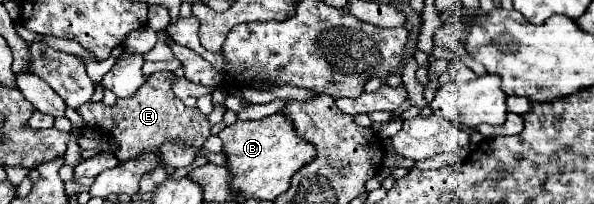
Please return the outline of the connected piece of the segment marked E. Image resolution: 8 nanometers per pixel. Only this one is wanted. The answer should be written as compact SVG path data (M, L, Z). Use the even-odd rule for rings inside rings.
M159 71L147 77L147 81L143 83L141 89L137 89L135 95L127 97L127 99L117 99L117 103L113 107L107 107L103 101L99 103L85 103L77 109L77 113L81 115L81 119L85 121L87 127L91 129L99 129L105 131L105 135L109 135L111 139L117 139L117 159L129 161L133 157L139 157L145 151L157 151L161 147L161 143L165 143L167 139L183 139L187 145L193 147L203 147L203 143L209 137L209 121L207 117L199 111L199 109L189 109L185 107L185 103L181 99L177 99L171 91L171 71Z

